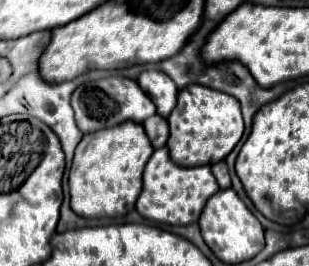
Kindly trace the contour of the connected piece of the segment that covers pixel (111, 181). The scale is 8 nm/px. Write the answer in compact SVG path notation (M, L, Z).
M121 122L113 128L85 134L75 150L73 166L69 172L73 212L81 218L99 218L127 214L133 210L141 192L143 168L153 150L155 148L149 144L143 126L137 122Z

